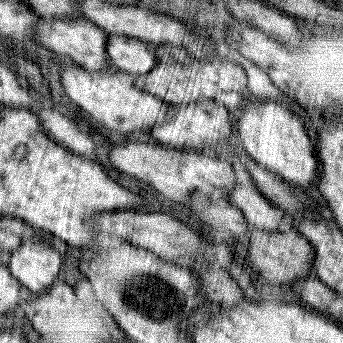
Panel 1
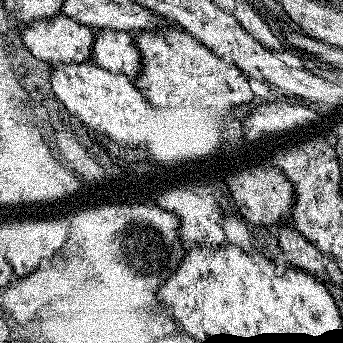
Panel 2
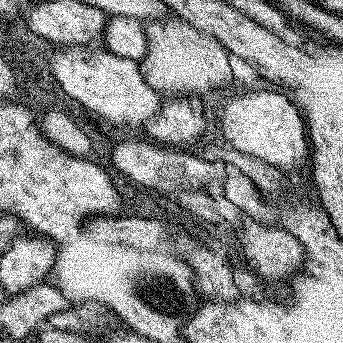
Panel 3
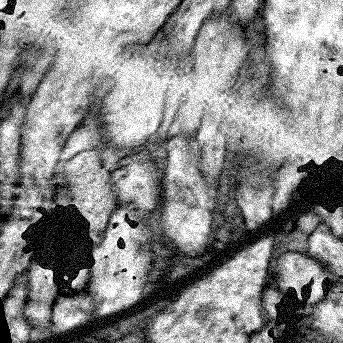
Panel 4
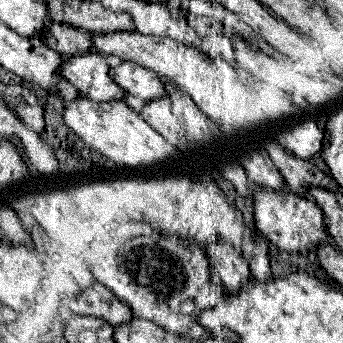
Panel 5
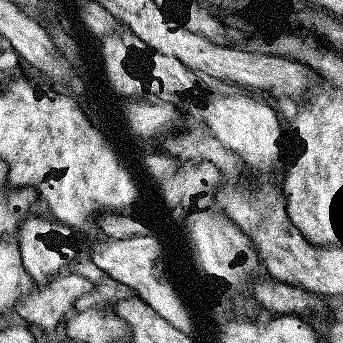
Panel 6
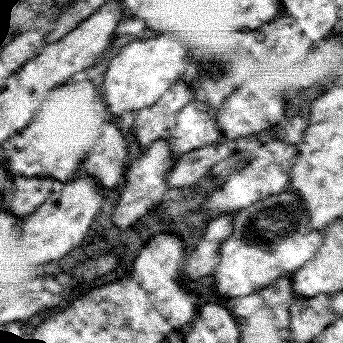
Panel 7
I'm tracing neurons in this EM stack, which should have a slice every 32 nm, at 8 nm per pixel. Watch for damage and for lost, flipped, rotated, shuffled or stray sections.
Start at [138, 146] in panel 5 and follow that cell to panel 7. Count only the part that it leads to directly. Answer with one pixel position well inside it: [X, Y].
[60, 225]

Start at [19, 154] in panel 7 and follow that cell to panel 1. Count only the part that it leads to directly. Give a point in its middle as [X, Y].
[183, 82]

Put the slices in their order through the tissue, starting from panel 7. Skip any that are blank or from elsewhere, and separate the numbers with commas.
7, 6, 2, 3, 4, 1, 5

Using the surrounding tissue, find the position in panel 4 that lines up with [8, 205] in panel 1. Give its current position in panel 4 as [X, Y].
[254, 304]

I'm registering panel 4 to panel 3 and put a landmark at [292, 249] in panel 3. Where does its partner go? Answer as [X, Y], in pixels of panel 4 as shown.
[208, 38]

